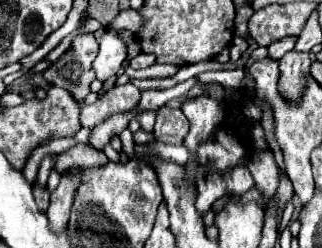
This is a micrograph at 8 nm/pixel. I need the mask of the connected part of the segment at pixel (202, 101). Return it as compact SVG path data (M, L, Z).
M197 96L195 100L185 102L181 110L191 122L191 130L183 142L191 152L195 152L197 146L203 144L211 136L211 132L225 120L224 101L211 96Z

